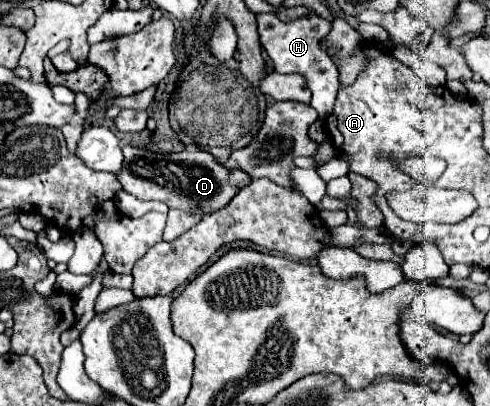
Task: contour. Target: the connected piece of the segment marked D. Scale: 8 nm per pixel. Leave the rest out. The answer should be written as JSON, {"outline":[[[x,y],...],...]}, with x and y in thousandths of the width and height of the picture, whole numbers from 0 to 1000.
{"outline":[[[253,357],[253,401],[241,431],[249,461],[286,495],[331,495],[351,515],[404,530],[437,525],[461,510],[478,480],[490,470],[469,451],[465,416],[445,401],[424,372],[400,357],[384,357],[371,377],[310,377],[302,367],[282,367],[273,357]]]}

